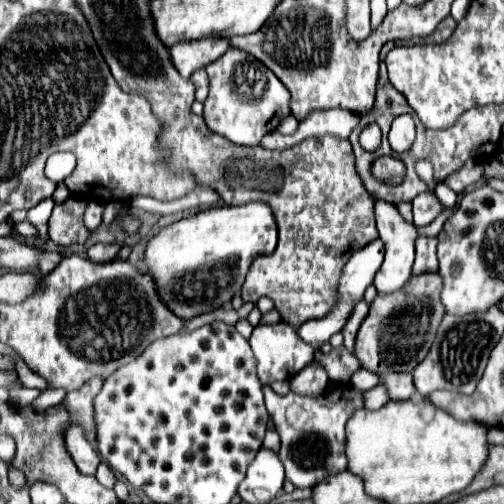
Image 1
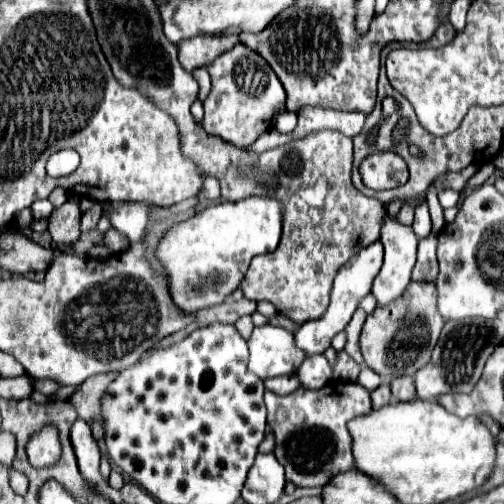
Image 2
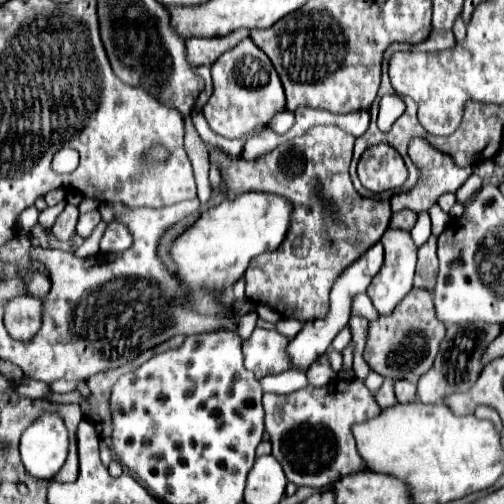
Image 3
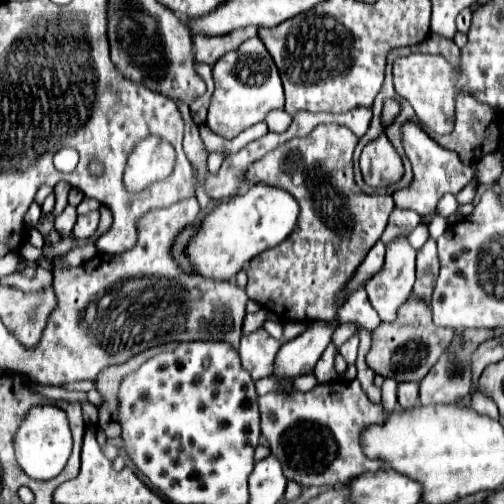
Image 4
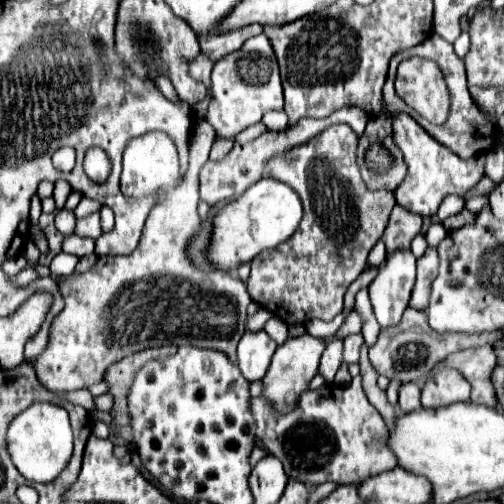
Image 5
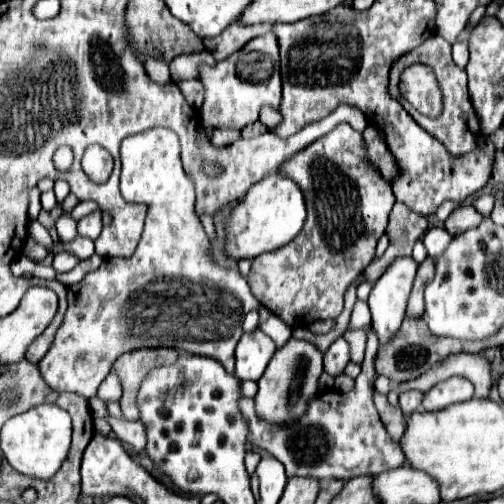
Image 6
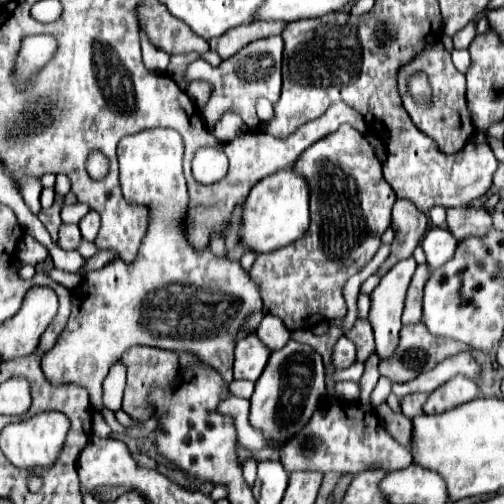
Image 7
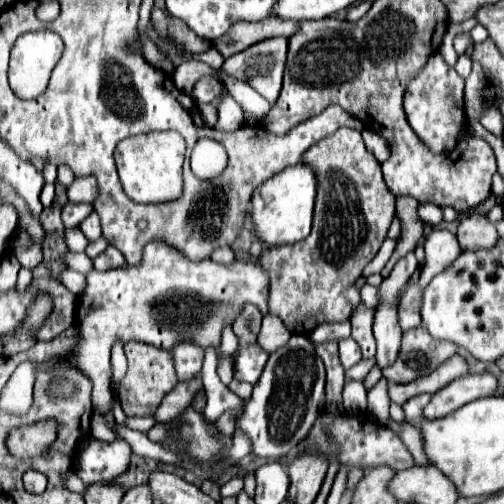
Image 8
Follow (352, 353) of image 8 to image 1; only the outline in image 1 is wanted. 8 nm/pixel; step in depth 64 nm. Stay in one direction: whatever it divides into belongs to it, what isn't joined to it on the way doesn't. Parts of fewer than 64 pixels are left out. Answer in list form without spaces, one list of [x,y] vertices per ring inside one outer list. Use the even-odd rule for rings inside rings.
[[[312,362],[302,372],[298,372],[296,376],[290,378],[292,392],[296,392],[300,396],[318,396],[324,392],[326,384],[328,384],[328,376],[316,362]]]

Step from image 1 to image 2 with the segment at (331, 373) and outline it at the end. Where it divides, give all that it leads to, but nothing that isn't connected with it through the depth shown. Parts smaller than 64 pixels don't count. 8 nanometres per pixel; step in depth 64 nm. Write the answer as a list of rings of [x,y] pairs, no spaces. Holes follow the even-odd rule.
[[[342,350],[342,352],[338,352],[338,360],[332,366],[332,372],[334,372],[332,376],[334,376],[334,380],[356,380],[360,370],[362,368],[348,356],[348,352]]]

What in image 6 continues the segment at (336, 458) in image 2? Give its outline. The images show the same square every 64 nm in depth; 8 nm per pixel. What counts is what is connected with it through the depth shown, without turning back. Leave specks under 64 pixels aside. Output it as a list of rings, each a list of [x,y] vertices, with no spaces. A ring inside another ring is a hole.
[[[370,328],[364,366],[358,378],[354,380],[354,388],[346,394],[342,394],[336,388],[326,388],[324,392],[316,394],[316,398],[310,400],[306,414],[292,424],[268,424],[266,420],[260,420],[260,416],[256,414],[254,398],[240,400],[240,410],[250,420],[248,442],[278,458],[284,464],[288,478],[292,476],[304,476],[316,480],[334,478],[346,482],[356,476],[376,476],[380,472],[402,466],[406,462],[402,450],[386,432],[372,402],[372,390],[374,390],[372,382],[376,380],[374,372],[376,350],[378,350],[378,336],[376,330]]]

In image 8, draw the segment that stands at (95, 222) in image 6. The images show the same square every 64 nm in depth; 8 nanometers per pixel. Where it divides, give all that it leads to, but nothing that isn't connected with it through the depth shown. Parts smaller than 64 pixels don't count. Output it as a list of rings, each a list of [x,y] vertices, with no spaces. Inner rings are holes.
[[[92,212],[92,214],[80,224],[80,230],[84,232],[84,236],[86,236],[90,242],[98,240],[100,234],[102,234],[102,230],[100,230],[100,216],[98,216],[96,212]]]

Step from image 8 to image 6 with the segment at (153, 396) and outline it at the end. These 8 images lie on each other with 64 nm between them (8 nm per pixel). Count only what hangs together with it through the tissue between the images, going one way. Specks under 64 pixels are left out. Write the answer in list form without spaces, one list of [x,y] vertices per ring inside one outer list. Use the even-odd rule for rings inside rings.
[[[146,348],[146,350],[132,350],[126,352],[116,360],[112,366],[112,372],[120,378],[122,384],[122,398],[120,398],[120,408],[122,408],[122,418],[124,420],[138,420],[138,410],[136,410],[136,390],[142,382],[142,378],[158,366],[172,364],[178,358],[176,348]]]

